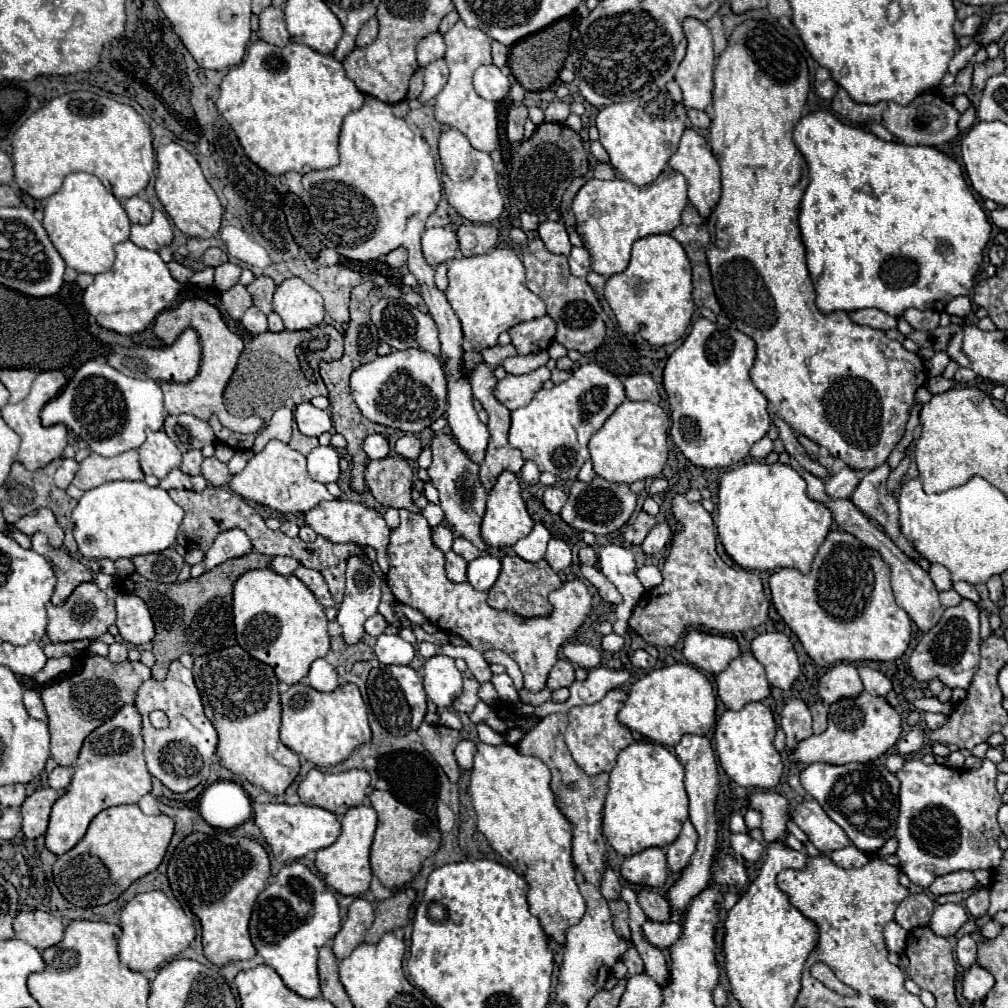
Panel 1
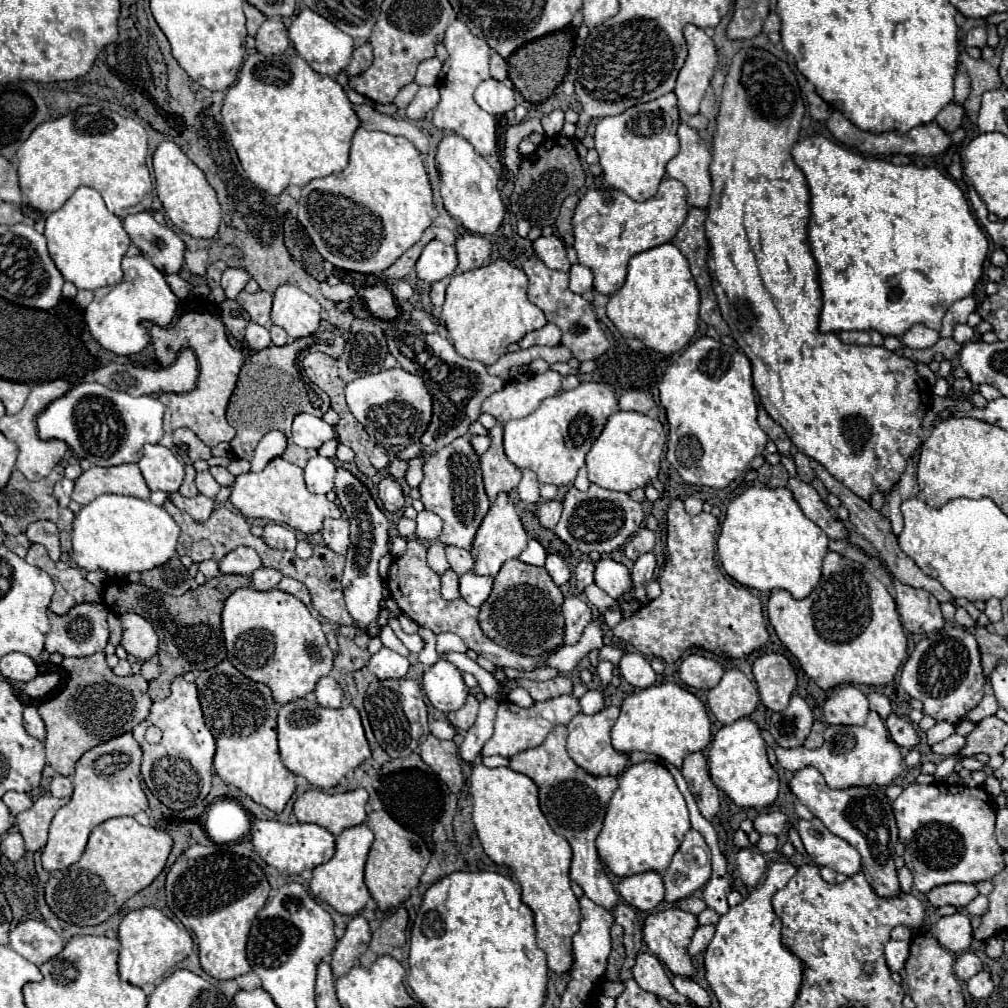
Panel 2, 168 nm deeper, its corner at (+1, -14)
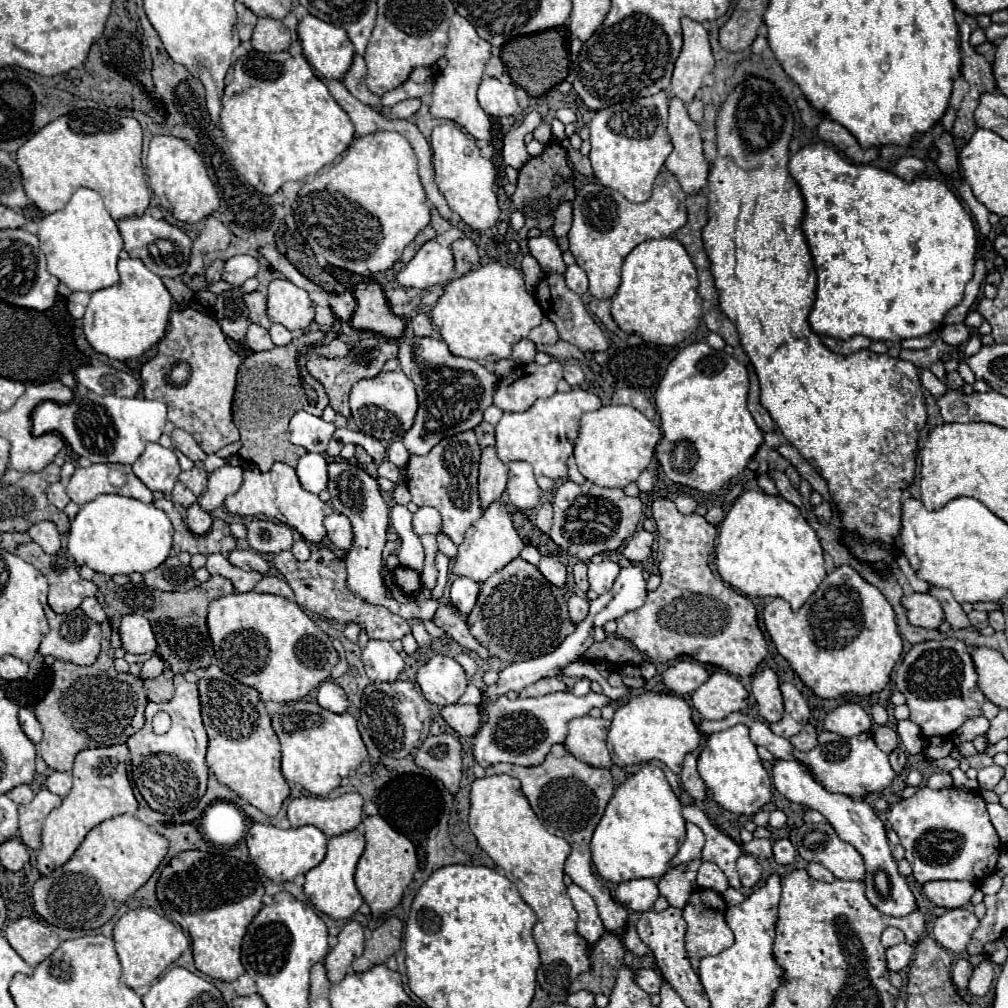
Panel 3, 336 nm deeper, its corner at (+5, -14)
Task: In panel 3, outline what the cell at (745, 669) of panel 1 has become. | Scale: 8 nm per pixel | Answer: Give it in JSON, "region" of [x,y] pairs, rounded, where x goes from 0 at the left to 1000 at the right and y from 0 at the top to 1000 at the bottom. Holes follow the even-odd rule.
{"region":[[[713,665],[713,667],[705,669],[705,673],[688,687],[688,700],[695,706],[695,710],[699,714],[715,714],[715,712],[723,710],[725,706],[739,704],[741,702],[741,692],[743,692],[743,687],[733,677],[733,673],[729,673],[727,669],[723,669],[719,665]]]}

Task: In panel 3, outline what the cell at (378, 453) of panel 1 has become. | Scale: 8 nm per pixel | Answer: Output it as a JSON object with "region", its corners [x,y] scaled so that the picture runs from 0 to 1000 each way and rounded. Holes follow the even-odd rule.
{"region":[[[354,429],[354,433],[350,435],[350,440],[360,442],[362,448],[364,448],[364,450],[374,458],[374,460],[382,456],[382,442],[378,440],[377,437],[372,437],[372,435],[368,435],[368,433],[362,433],[362,431]]]}

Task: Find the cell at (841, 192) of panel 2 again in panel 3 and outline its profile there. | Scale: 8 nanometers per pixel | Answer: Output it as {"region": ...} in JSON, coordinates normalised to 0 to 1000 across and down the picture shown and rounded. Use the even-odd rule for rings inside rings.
{"region":[[[816,141],[797,145],[787,153],[783,173],[799,196],[799,216],[795,224],[811,268],[811,298],[803,312],[805,327],[836,337],[856,331],[876,339],[908,335],[932,327],[938,312],[953,300],[957,282],[965,276],[971,243],[965,218],[944,188],[930,177],[910,175],[906,181],[898,181],[870,165],[848,165]]]}

